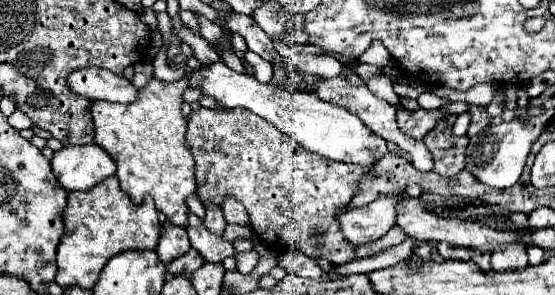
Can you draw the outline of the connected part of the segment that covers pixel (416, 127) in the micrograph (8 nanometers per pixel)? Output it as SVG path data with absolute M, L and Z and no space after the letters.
M399 108L397 110L397 122L399 128L405 134L411 134L411 138L419 138L423 140L423 134L427 134L439 120L447 118L449 112L445 110L407 110L407 108Z

